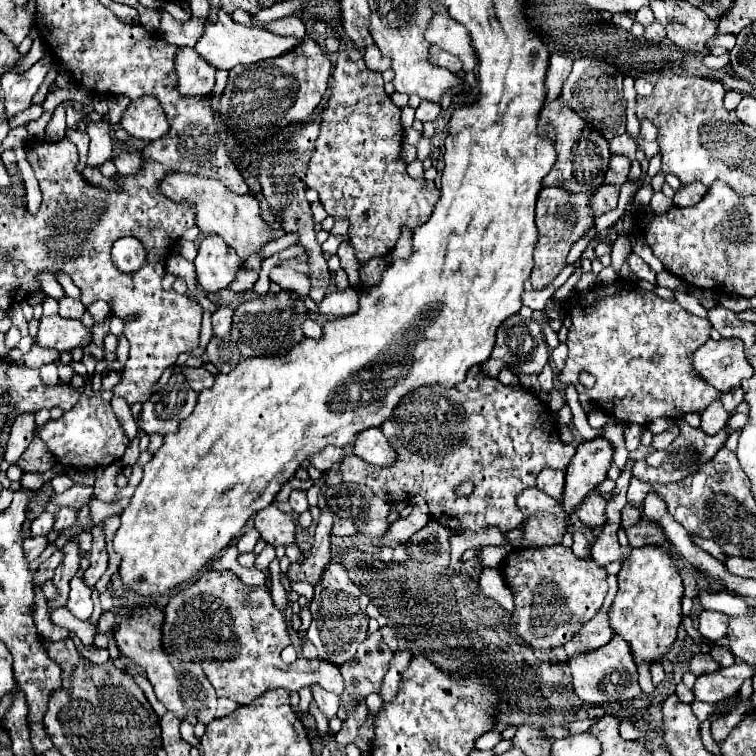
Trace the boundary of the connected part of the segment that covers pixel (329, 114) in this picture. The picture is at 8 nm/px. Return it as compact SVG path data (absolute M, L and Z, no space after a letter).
M345 48L337 54L337 62L329 78L331 94L321 112L321 132L315 142L305 178L307 186L319 192L319 200L327 214L331 214L335 220L349 218L349 242L361 264L373 256L385 256L391 252L401 234L401 226L409 226L409 230L413 230L425 224L435 208L435 182L413 180L405 170L405 164L397 160L403 142L403 126L399 120L401 108L395 106L385 94L383 84L385 82L379 72L365 68L361 50Z

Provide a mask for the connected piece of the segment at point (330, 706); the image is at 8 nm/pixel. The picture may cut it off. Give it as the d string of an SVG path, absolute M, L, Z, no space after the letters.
M317 684L311 688L311 692L313 692L313 698L315 698L319 710L325 714L325 718L327 718L327 720L335 718L337 710L339 710L339 696L333 696L331 692L319 688Z

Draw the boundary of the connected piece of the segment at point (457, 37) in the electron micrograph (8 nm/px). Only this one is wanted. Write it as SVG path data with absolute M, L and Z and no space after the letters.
M437 12L425 30L425 38L427 42L439 46L441 50L455 54L463 62L465 72L475 70L477 58L475 48L471 46L471 36L467 28L457 20L451 20L449 14Z

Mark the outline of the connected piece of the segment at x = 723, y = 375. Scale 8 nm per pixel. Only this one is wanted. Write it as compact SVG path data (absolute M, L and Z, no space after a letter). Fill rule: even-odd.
M707 340L707 344L695 352L695 372L719 392L739 386L741 380L749 376L749 362L743 352L743 340Z

